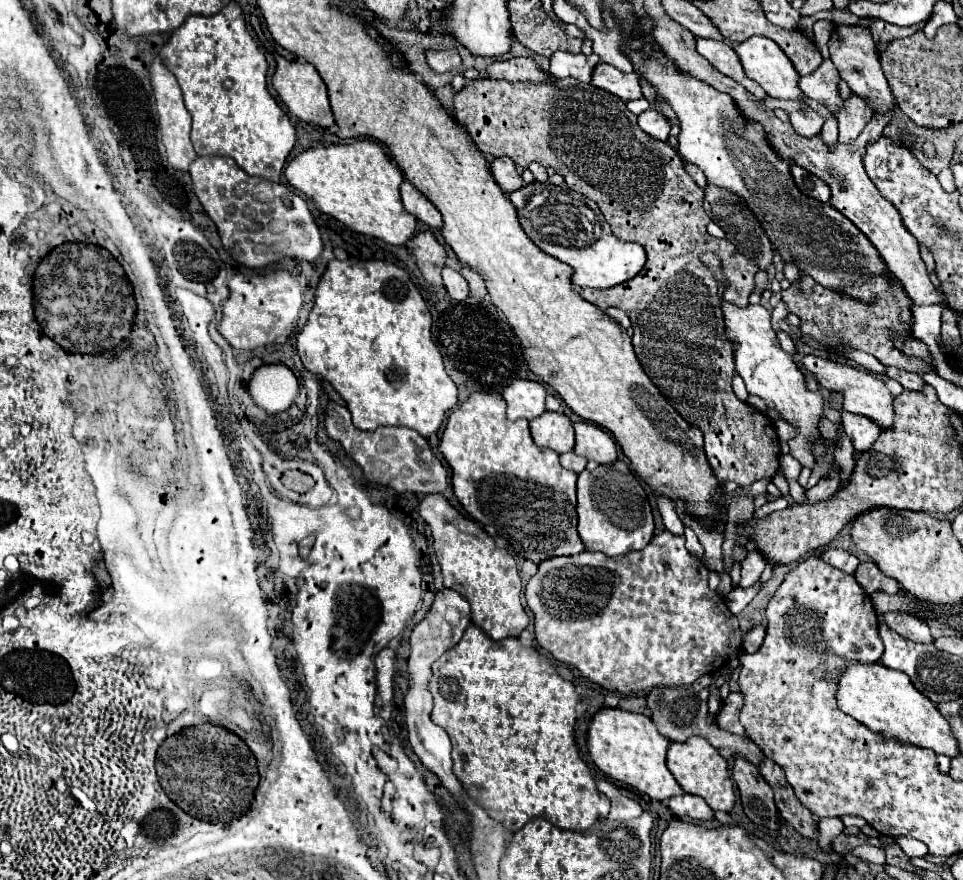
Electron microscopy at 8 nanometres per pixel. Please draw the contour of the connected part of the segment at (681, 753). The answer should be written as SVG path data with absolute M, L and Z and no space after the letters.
M691 738L683 744L671 742L669 752L667 752L667 766L669 766L671 774L675 776L675 780L679 782L679 786L687 794L701 796L713 810L729 812L733 808L735 790L733 790L733 782L729 776L729 764L711 744L707 744L707 740Z

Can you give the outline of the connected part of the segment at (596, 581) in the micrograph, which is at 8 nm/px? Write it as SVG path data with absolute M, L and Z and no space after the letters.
M661 532L661 534L653 536L651 542L643 550L635 550L635 552L629 552L629 554L623 554L617 558L603 556L603 552L587 552L585 550L585 552L575 554L575 556L561 556L561 558L543 560L539 564L537 574L527 582L525 600L533 612L533 618L535 618L535 638L543 650L551 652L551 656L555 660L575 666L585 678L593 680L595 684L599 684L607 690L619 692L623 696L629 696L629 694L637 694L637 692L646 692L655 686L689 686L699 676L713 674L715 670L723 668L731 656L741 654L741 636L743 634L739 630L737 618L729 612L725 600L709 588L707 576L709 576L709 570L705 568L705 564L699 558L695 558L687 552L683 536L673 536L671 532Z

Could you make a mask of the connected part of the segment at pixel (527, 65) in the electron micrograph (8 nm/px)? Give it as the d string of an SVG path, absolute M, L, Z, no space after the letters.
M513 58L507 62L493 62L489 66L489 78L519 80L519 82L547 82L549 76L537 68L531 58Z

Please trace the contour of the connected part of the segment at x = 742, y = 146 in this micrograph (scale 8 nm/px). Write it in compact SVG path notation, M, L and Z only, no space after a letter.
M643 44L639 50L629 52L627 58L631 58L635 70L655 86L659 96L663 96L679 116L679 156L697 164L711 184L739 194L761 220L763 230L781 258L795 262L797 268L805 270L805 274L821 286L861 302L869 302L871 296L887 292L889 280L883 278L887 266L869 238L831 204L817 202L799 192L789 172L791 162L775 154L763 128L747 122L727 94L687 74L683 76L665 54L657 60L643 60L639 52L651 46L653 44Z

